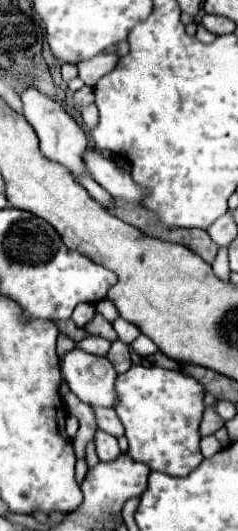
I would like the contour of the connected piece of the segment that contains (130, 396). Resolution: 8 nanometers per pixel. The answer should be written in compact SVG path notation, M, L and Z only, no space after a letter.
M131 365L131 369L117 377L119 419L125 425L129 439L129 455L145 463L151 471L161 471L171 477L185 477L203 461L199 451L199 423L203 417L205 389L199 381L181 371L163 367Z

